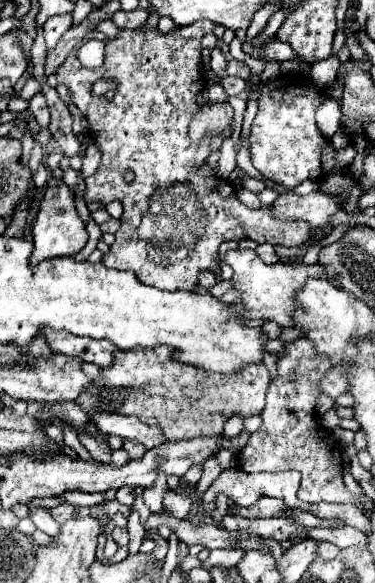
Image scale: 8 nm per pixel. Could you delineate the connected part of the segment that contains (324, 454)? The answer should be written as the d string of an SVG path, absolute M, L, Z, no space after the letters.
M300 337L300 341L288 343L284 351L276 355L278 377L272 381L266 407L260 413L262 427L266 435L250 435L248 445L238 453L238 461L242 461L242 471L260 473L260 471L288 471L296 469L302 473L302 485L298 491L298 499L304 503L320 503L320 501L358 501L348 493L342 481L342 453L332 439L330 431L324 429L314 413L316 399L320 395L318 385L324 379L324 371L330 369L330 361L326 357L318 357L312 341Z

